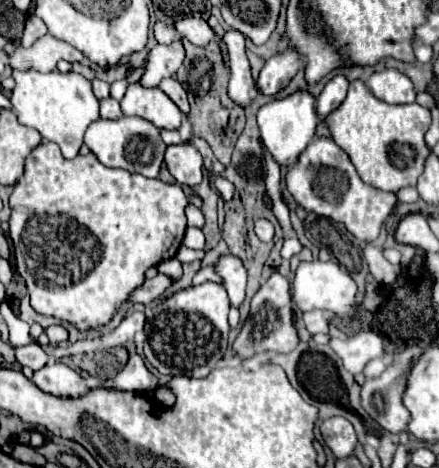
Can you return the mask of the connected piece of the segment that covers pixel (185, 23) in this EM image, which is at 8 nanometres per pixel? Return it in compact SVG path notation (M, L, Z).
M186 17L176 21L176 31L180 37L186 37L190 43L194 45L208 45L210 41L214 41L214 33L210 29L210 25L204 19L194 19L194 17Z

